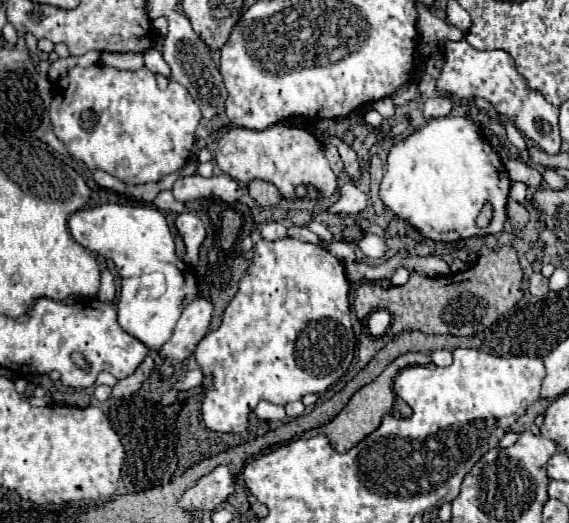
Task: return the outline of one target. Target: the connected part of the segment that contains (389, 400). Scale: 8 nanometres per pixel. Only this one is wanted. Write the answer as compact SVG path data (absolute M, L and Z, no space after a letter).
M405 353L405 355L397 357L393 363L389 363L389 365L385 367L385 371L383 371L373 383L361 387L361 389L349 399L349 403L345 405L345 409L343 409L333 421L329 421L329 423L325 423L325 425L321 425L321 427L317 427L317 429L307 431L303 437L315 437L315 435L321 433L321 435L327 435L327 437L329 437L329 441L331 441L331 445L333 445L335 451L339 451L339 453L349 451L349 449L355 447L359 441L363 441L369 433L373 433L373 431L379 427L383 415L387 415L387 413L391 411L393 401L395 401L395 393L393 393L395 375L397 375L403 367L407 367L407 365L429 365L429 363L431 363L431 359L429 359L427 353Z

